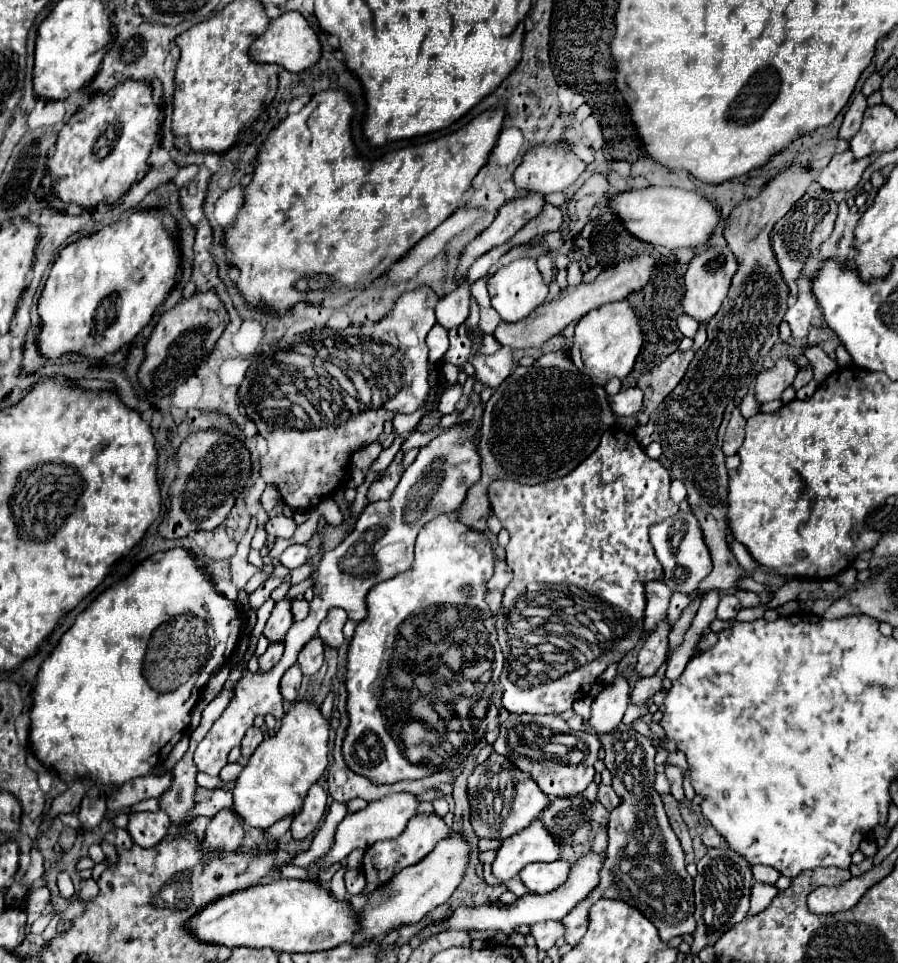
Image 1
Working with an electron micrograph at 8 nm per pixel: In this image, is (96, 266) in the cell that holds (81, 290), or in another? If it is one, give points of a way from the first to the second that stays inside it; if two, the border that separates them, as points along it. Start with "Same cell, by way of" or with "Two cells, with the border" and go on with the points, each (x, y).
Same cell, by way of (92, 278)

